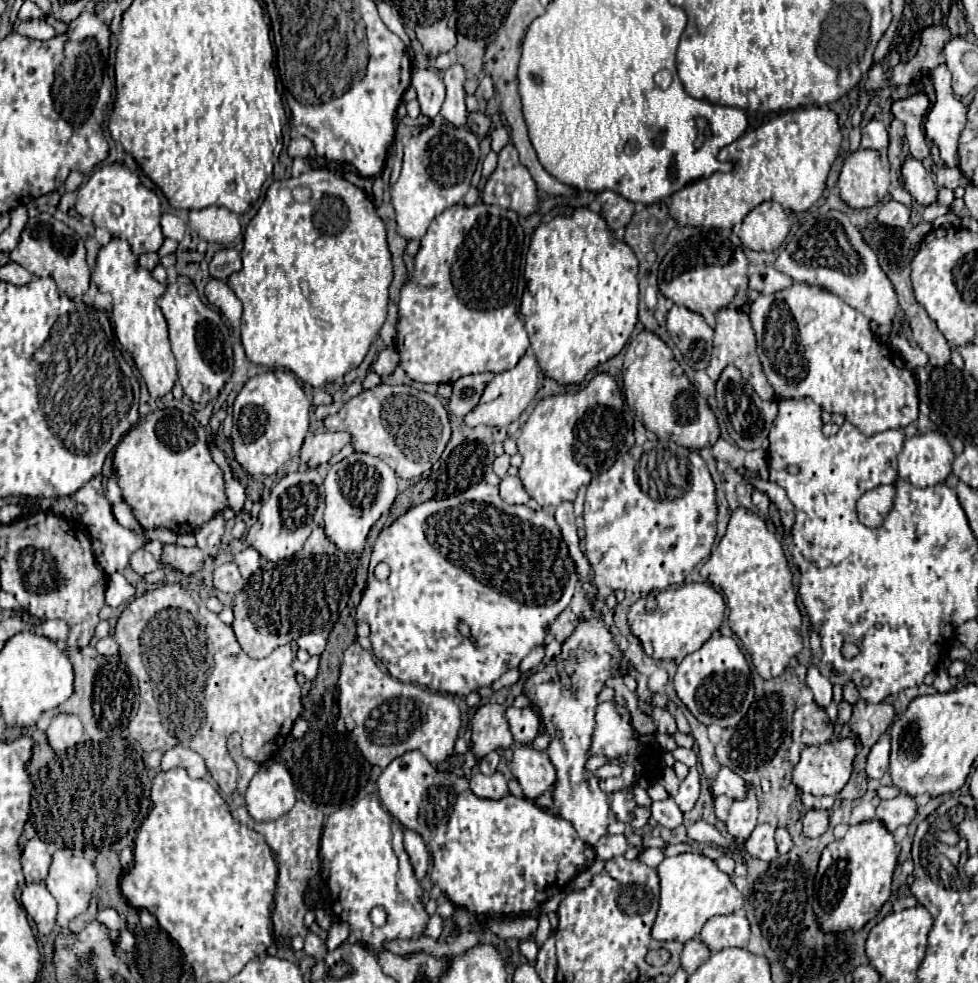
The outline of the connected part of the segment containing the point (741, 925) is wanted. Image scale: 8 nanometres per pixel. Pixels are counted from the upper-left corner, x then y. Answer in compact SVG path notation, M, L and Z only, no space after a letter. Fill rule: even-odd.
M742 913L712 917L700 933L700 941L710 951L722 951L728 947L744 949L748 945L748 939L750 939L750 923Z

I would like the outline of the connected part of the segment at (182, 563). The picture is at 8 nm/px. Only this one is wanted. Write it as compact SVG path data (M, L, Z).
M164 545L162 561L182 571L184 575L192 575L202 569L206 555L198 547L180 547L180 545Z

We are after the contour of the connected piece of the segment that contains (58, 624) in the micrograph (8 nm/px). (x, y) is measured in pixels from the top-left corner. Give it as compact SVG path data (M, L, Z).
M54 619L54 621L42 621L40 623L40 633L44 637L52 639L54 643L62 643L64 645L66 639L68 639L68 625L64 621L58 621L58 619Z

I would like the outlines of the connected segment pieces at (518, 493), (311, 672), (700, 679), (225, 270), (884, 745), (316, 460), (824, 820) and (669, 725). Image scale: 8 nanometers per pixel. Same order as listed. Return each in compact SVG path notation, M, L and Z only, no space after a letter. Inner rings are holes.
M506 475L502 481L500 481L500 497L506 501L506 503L516 503L516 505L526 505L530 501L524 485L520 483L518 477L510 477Z
M310 657L310 661L302 663L295 659L292 667L296 673L301 673L306 679L314 679L316 677L316 669L318 669L318 657Z
M714 633L698 651L686 655L678 665L674 677L676 695L688 707L688 711L704 725L734 727L748 711L754 691L750 691L750 667L732 637Z
M234 247L220 249L210 261L210 275L216 279L222 279L222 281L226 281L232 273L236 273L240 269L242 269L242 259Z
M889 732L876 741L876 745L872 747L870 755L868 755L868 765L866 765L866 773L868 779L882 779L884 773L888 771L891 749L891 738Z
M318 433L318 435L310 435L306 437L300 457L306 465L310 467L318 467L320 463L328 463L344 445L350 443L350 435L348 433Z
M812 809L804 815L802 823L804 823L804 835L816 839L816 837L824 835L828 829L828 813L824 809L818 809L818 811Z
M652 705L652 707L650 707L650 719L656 723L658 733L668 733L668 735L672 735L672 733L676 731L676 723L674 723L674 719L670 717L670 713L668 713L666 709L658 707L658 705Z

